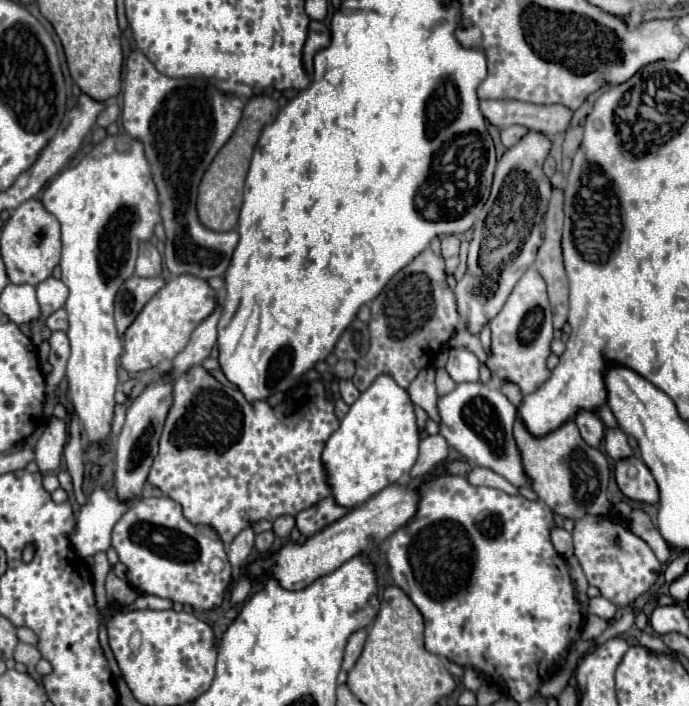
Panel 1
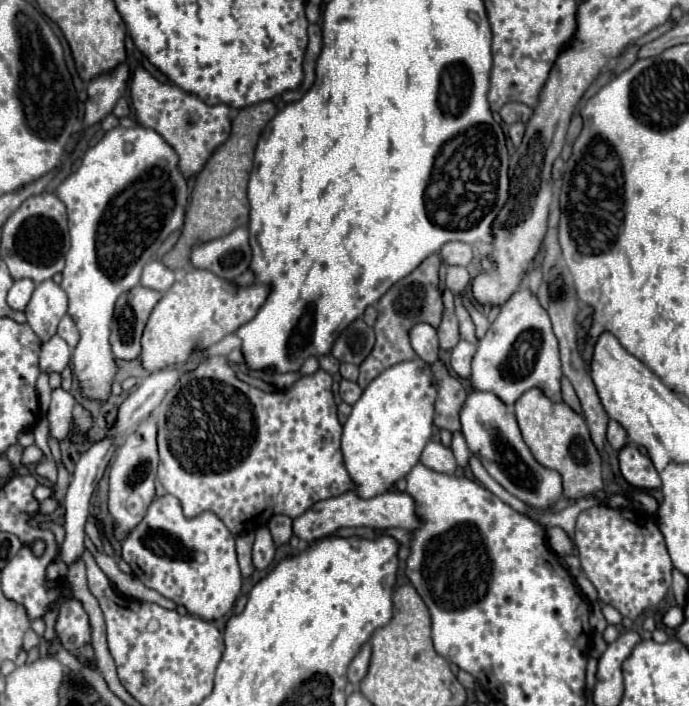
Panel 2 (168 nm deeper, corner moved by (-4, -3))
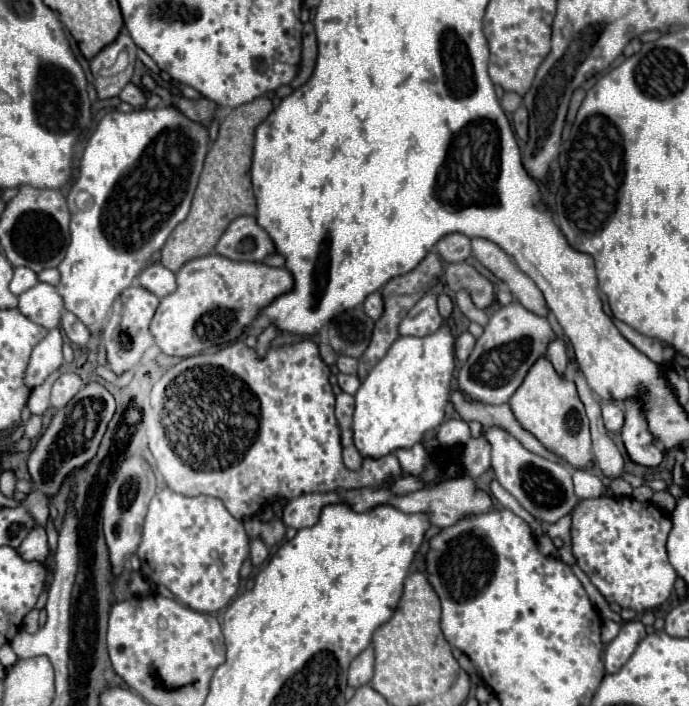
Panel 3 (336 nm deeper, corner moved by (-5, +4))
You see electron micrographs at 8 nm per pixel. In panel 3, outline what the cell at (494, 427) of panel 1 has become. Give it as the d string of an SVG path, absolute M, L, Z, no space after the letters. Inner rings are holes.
M483 427L483 437L491 445L491 467L497 481L539 521L555 523L563 515L571 513L577 505L577 495L573 491L571 469L563 463L545 459L537 453L525 449L509 431L501 427Z

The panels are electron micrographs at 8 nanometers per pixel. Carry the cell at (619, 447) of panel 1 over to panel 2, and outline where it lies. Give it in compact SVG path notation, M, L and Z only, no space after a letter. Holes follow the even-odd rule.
M610 420L610 422L608 422L606 440L608 440L608 444L610 444L614 450L620 450L620 448L628 442L628 434L626 434L626 430L624 430L616 420Z

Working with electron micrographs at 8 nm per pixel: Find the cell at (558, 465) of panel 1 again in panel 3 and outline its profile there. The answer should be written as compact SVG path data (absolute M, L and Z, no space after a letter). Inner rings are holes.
M541 357L527 373L521 387L511 397L511 411L525 431L535 435L551 453L559 455L573 469L593 467L591 437L585 407L577 395L575 383L559 375L549 359Z

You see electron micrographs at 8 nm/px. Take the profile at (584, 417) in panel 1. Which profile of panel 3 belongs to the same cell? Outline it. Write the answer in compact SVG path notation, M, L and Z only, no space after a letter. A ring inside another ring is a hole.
M555 339L555 341L549 345L547 357L549 357L549 361L553 363L555 371L557 371L559 375L563 375L565 369L567 369L567 355L565 355L565 345L563 345L559 339Z

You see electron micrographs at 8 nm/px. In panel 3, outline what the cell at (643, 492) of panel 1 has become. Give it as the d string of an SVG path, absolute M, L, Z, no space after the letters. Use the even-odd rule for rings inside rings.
M625 401L625 425L621 429L621 437L633 463L645 467L661 465L663 451L655 447L653 435L647 431L647 421L641 413L639 401Z

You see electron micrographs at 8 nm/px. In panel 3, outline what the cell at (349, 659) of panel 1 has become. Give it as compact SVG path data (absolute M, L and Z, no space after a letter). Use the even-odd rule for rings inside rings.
M369 645L363 653L359 653L349 667L349 685L361 687L369 683L373 677L373 647Z

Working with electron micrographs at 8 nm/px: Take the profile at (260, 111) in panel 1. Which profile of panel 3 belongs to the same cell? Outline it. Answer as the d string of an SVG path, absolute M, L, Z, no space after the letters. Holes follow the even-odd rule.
M269 97L253 99L251 103L235 107L219 127L219 135L211 145L199 185L195 189L193 205L183 223L179 223L169 235L167 243L161 249L161 263L177 273L187 261L195 257L209 255L215 249L215 243L225 233L229 223L241 215L255 215L255 195L251 189L251 157L253 157L253 137L255 129L271 113L273 103Z

